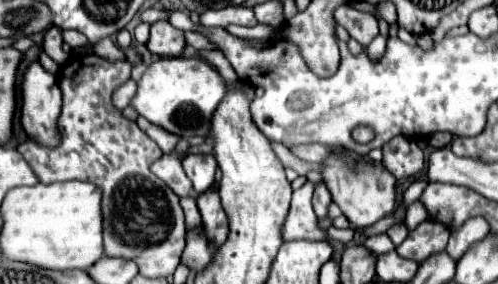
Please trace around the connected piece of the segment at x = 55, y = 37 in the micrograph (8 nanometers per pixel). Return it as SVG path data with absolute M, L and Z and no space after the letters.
M51 27L51 29L45 31L45 35L43 35L43 51L53 61L57 61L59 65L65 65L69 55L61 49L61 43L63 43L63 39L61 39L61 29L59 27Z

